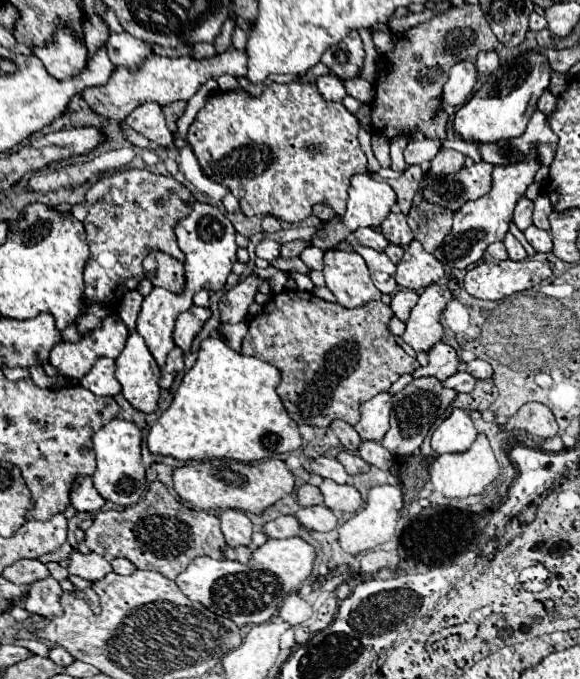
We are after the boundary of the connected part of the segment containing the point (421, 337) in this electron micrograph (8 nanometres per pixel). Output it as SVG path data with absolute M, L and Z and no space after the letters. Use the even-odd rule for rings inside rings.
M437 284L427 286L411 310L409 320L405 322L407 328L401 336L405 344L409 344L415 352L429 352L443 338L443 326L439 318L451 298L453 296L447 288Z

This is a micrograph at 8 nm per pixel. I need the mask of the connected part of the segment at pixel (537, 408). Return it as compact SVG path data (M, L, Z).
M527 402L501 426L505 432L523 430L539 438L553 438L557 434L557 420L545 404Z

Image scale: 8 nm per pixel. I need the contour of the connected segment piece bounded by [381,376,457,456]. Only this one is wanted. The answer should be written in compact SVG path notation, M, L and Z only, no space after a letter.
M425 376L425 378L417 378L411 384L407 384L401 392L397 392L393 396L393 412L391 412L391 428L383 438L383 446L397 456L411 456L415 452L419 452L419 446L423 444L427 432L431 430L431 426L439 418L447 418L451 414L451 402L457 398L455 390L449 390L443 386L441 380L433 378L433 376Z

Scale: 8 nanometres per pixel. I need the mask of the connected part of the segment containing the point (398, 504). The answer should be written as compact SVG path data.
M375 486L369 490L367 496L367 504L363 506L365 510L359 510L351 520L347 520L343 526L337 528L339 532L339 540L341 540L341 548L347 554L361 554L365 550L371 550L387 540L391 540L395 536L395 528L397 528L397 518L399 518L399 510L403 508L403 498L401 498L401 488L399 486Z

